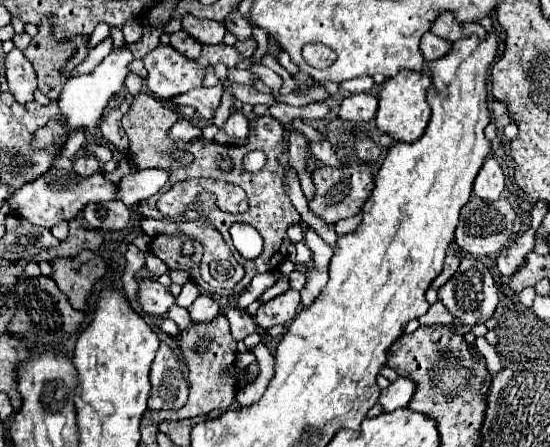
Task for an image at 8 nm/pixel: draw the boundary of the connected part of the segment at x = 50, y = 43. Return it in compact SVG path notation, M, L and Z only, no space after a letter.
M45 19L45 23L39 27L39 33L31 39L31 45L23 51L25 57L31 61L35 73L37 73L37 81L39 81L39 89L49 97L49 99L59 99L61 91L63 91L63 85L67 83L71 71L81 63L85 61L87 57L87 43L89 39L85 37L73 37L71 41L65 41L65 43L57 43L53 39L53 29L49 27L49 21Z

